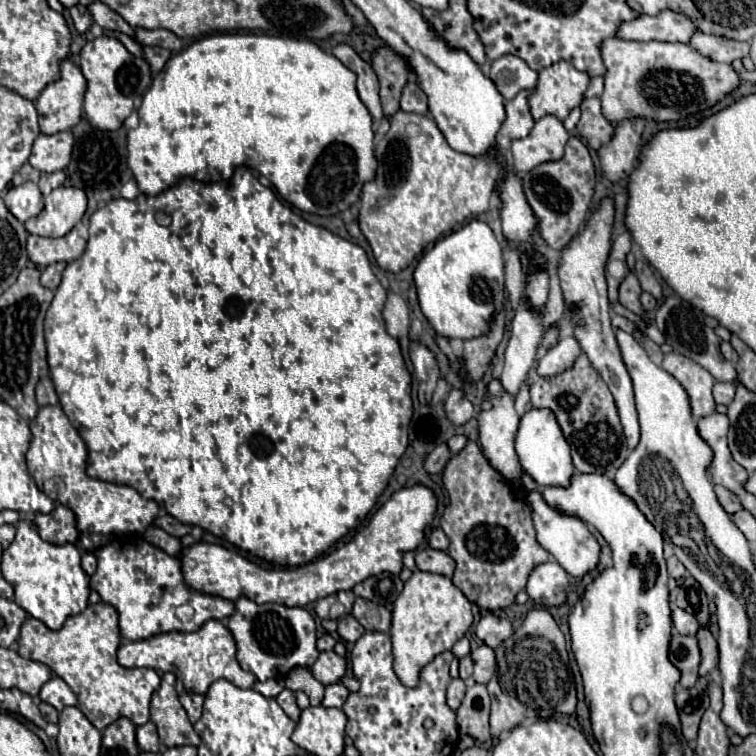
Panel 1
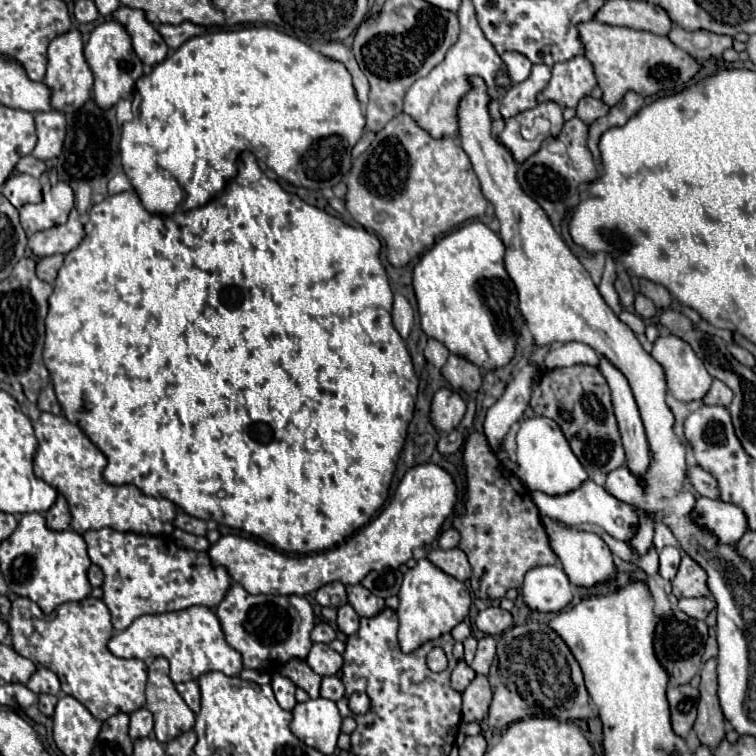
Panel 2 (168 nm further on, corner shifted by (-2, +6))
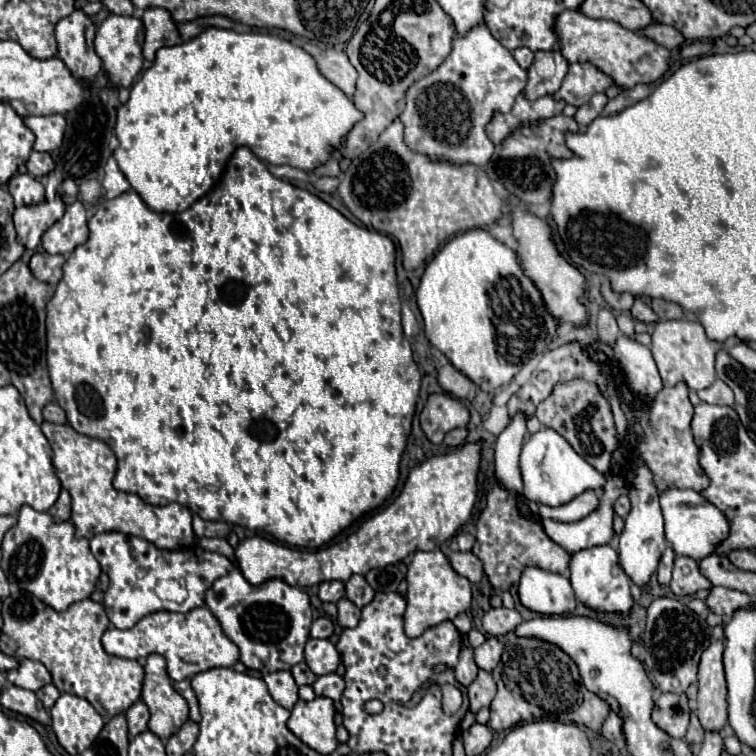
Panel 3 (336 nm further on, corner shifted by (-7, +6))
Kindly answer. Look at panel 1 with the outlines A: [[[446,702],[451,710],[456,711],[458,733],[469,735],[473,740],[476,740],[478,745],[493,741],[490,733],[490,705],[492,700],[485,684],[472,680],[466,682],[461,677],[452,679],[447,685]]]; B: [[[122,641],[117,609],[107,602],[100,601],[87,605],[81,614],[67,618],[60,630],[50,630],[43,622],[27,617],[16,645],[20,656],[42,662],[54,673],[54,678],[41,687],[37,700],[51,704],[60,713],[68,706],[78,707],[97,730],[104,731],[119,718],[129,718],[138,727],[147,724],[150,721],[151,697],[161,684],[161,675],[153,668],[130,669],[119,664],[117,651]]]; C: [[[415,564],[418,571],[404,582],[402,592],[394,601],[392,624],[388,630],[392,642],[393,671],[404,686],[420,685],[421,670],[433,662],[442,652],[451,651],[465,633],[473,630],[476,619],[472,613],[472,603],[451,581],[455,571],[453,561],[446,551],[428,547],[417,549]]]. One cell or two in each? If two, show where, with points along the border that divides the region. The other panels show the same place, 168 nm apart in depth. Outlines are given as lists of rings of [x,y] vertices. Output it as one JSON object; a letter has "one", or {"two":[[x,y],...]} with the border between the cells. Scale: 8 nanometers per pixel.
{"A":{"two":[[467,682],[464,697],[456,711]]},"B":{"two":[[54,675],[58,675],[74,693],[78,706]]},"C":{"two":[[418,571],[431,571],[450,577]]}}

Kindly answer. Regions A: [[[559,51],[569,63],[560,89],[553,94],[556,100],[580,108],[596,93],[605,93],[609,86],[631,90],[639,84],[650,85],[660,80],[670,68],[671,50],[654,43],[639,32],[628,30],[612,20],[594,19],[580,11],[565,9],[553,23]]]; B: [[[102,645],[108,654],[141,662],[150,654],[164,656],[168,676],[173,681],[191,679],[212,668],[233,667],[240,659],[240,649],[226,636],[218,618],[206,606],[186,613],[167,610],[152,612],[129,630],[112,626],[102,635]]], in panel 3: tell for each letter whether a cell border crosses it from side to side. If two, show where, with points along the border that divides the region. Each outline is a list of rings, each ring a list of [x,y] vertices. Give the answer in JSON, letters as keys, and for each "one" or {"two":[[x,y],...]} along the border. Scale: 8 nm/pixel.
{"A":{"two":[[569,63],[588,61],[603,71],[613,84]]},"B":"one"}

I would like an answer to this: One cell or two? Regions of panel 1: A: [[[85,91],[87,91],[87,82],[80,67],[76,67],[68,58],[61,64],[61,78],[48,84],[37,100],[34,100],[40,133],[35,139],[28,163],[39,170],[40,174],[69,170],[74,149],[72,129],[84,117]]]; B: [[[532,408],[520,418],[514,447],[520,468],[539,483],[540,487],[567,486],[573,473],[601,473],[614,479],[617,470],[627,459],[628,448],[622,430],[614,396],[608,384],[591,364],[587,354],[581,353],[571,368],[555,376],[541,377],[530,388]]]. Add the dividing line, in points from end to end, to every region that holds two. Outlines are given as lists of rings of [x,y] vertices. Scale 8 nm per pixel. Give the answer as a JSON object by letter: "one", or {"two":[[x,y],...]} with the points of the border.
{"A":{"two":[[71,130],[65,129],[51,134],[40,133]]},"B":{"two":[[533,407],[547,407],[552,412],[568,444],[571,460],[577,471]]}}

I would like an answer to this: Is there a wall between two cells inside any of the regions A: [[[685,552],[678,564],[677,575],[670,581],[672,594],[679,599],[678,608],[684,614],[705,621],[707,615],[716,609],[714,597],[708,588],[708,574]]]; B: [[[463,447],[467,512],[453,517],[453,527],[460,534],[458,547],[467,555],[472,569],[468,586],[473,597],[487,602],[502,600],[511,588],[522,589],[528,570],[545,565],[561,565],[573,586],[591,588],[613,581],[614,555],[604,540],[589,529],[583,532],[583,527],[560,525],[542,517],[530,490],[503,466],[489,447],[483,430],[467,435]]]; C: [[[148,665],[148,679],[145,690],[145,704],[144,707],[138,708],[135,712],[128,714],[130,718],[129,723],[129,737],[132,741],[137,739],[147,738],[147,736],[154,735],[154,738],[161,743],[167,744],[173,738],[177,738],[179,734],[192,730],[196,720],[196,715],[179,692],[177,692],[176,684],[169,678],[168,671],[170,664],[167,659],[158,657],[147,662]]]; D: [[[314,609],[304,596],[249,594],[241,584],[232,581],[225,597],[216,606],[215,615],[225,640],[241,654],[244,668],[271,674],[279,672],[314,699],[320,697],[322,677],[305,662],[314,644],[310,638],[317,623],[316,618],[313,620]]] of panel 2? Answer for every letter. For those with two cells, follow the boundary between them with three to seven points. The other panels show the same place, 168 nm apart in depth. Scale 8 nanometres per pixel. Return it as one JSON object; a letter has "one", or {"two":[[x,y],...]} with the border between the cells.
{"A":{"two":[[710,595],[681,597],[679,599]]},"B":{"two":[[542,517],[541,520],[550,547],[558,557],[559,563]]},"C":{"two":[[144,707],[152,715],[153,733]]},"D":{"two":[[304,661],[298,658],[289,659],[279,671]]}}

